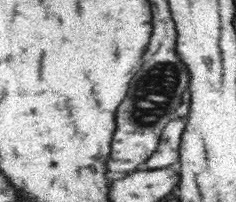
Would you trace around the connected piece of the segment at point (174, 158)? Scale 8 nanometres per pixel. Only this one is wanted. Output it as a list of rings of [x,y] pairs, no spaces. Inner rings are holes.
[[[173,117],[171,123],[163,129],[159,149],[147,159],[149,171],[153,169],[167,169],[169,165],[179,161],[179,145],[181,145],[181,135],[185,129],[185,117]]]

